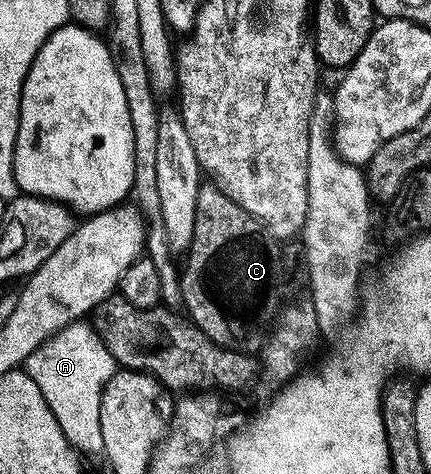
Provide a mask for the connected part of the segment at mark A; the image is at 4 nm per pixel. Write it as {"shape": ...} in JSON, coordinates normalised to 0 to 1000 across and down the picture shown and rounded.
{"shape":[[[172,679],[158,692],[137,696],[74,743],[58,759],[53,783],[77,800],[151,922],[181,956],[232,956],[239,947],[234,842],[267,783],[267,762],[223,692],[197,679]]]}

